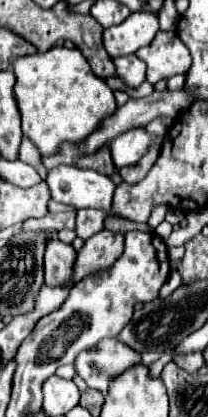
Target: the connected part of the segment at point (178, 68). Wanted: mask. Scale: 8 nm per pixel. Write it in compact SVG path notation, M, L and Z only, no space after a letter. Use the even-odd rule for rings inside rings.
M160 30L154 40L136 52L140 60L146 62L146 80L156 84L162 78L170 78L174 74L184 74L190 68L190 52L176 32Z

